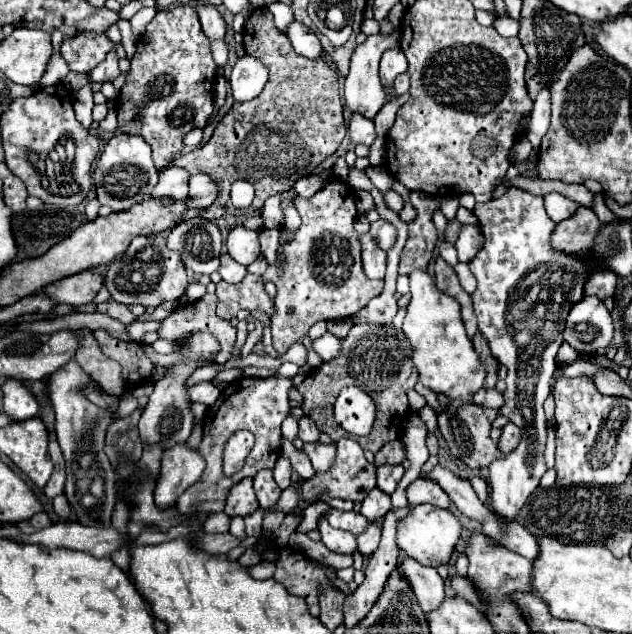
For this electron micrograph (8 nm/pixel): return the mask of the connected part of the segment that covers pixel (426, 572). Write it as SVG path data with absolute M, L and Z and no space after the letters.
M405 559L399 563L401 573L409 579L409 585L415 591L415 597L421 603L425 613L431 613L441 607L445 599L445 581L437 573L435 567L423 567L413 559Z

